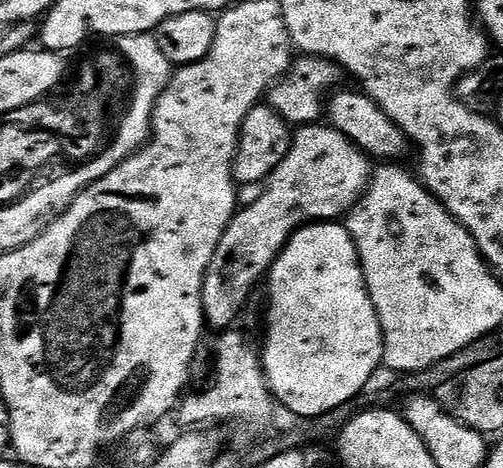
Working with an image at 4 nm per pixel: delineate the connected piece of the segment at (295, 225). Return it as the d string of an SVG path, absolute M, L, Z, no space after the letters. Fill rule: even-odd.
M323 122L296 127L291 149L269 177L261 198L236 211L213 254L213 262L203 283L206 327L234 329L235 319L242 314L251 291L258 286L259 279L261 284L270 273L292 234L304 224L335 222L346 217L366 192L372 171L372 157L337 129Z

